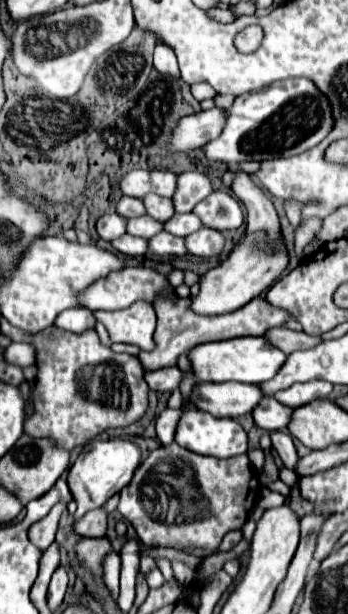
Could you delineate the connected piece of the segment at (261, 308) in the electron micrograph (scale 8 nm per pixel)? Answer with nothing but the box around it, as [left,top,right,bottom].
[139,297,291,371]

